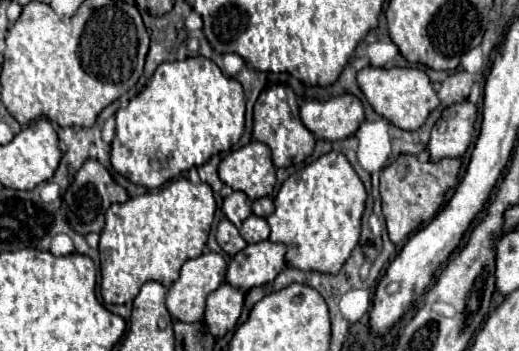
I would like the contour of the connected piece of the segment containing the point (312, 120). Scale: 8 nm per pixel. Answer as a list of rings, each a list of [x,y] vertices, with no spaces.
[[[349,92],[325,102],[303,102],[299,112],[303,124],[321,140],[343,140],[353,136],[365,120],[361,100]]]

